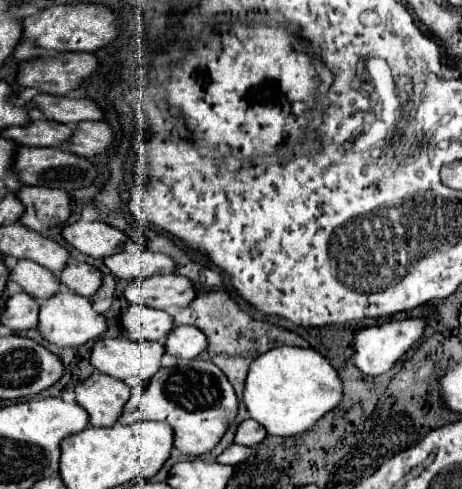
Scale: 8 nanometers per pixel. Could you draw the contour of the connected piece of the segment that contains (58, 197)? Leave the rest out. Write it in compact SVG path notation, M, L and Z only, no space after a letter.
M23 187L17 195L25 205L21 223L37 233L47 233L71 217L71 195L65 189Z

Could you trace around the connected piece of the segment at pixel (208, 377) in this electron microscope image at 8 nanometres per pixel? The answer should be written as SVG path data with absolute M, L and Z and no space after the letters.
M195 359L187 367L163 367L159 369L149 385L135 389L127 401L119 421L123 425L139 423L145 419L167 421L175 431L175 447L185 455L209 453L225 435L229 425L235 421L239 411L239 399L227 375L221 373L211 361Z

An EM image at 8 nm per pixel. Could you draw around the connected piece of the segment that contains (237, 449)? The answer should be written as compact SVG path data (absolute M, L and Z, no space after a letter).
M233 443L217 457L217 461L227 463L227 465L237 465L237 463L243 463L249 455L251 455L251 447L243 447L243 445Z

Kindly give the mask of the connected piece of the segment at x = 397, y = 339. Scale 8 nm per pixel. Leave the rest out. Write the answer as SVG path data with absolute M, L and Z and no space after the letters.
M405 317L401 321L389 321L383 325L367 327L355 335L355 353L353 353L353 363L365 373L365 375L381 375L393 369L397 361L405 357L407 351L415 349L425 335L425 329L429 327L431 317Z

